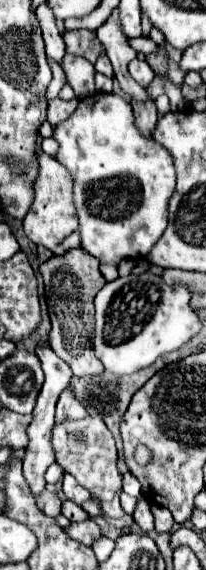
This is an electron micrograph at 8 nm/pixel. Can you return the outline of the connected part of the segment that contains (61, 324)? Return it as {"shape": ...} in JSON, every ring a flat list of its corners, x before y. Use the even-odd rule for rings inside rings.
{"shape":[[75,248,63,256,53,256,51,260,43,262,39,266,39,272,45,280,45,300,51,318,51,348,57,356,61,356,61,360,71,366,75,376,99,376,103,372,103,364,97,360,91,344,95,324,93,298,105,286,105,278,99,272,99,262,81,248]]}

